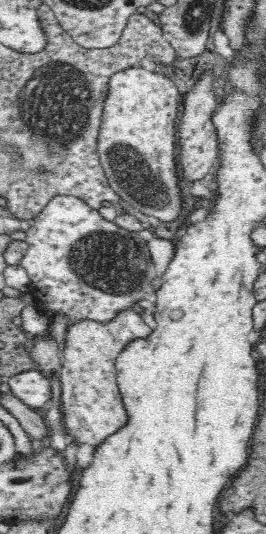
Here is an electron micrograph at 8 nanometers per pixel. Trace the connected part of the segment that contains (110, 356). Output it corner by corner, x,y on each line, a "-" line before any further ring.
130,309
120,311
105,323
84,319
68,326
59,379
63,420
69,441
87,443
96,448
126,425
126,408
117,386
116,359
131,340
150,335
152,326
148,319

